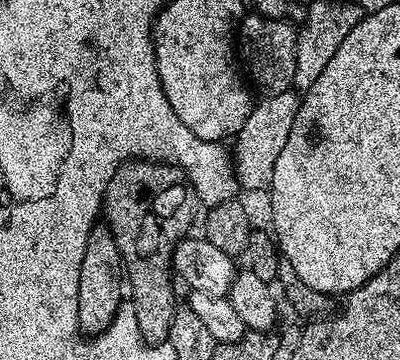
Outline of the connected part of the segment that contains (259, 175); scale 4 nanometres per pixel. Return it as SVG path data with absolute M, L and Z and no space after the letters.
M292 89L286 90L284 92L280 92L279 95L274 96L263 96L260 100L262 100L259 104L258 102L251 108L250 113L248 115L248 119L244 121L244 126L240 129L238 133L235 134L232 144L234 144L234 149L232 145L232 160L234 162L234 174L237 177L237 183L241 190L248 191L262 191L265 192L269 190L272 181L273 168L276 167L277 156L280 155L281 148L284 147L284 144L288 141L288 134L292 131L292 124L295 123L296 113L299 110L299 103L301 101L301 96Z

